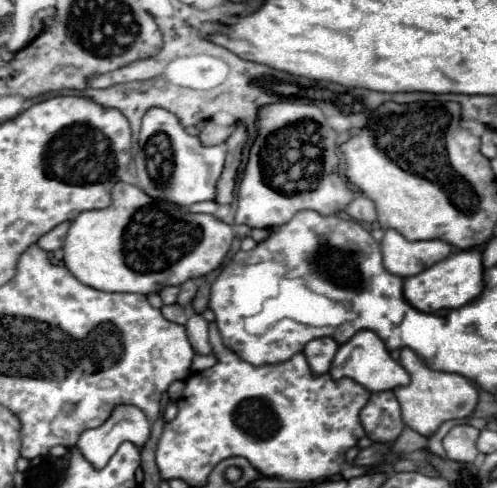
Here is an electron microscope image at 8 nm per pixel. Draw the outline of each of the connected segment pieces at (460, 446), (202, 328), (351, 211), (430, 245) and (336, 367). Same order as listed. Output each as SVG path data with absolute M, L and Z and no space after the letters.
M457 425L453 427L447 437L443 439L443 447L449 459L453 461L461 461L461 463L473 463L477 457L477 437L479 437L479 429L471 427L471 425Z
M191 311L187 317L187 323L185 323L185 329L187 329L187 337L189 337L195 353L209 355L211 347L209 347L209 337L207 337L207 321L199 313Z
M357 195L347 207L345 207L345 213L349 217L353 217L355 221L361 221L361 223L373 223L377 219L375 215L375 205L371 199L363 197L363 195Z
M387 229L381 239L381 251L387 271L407 279L445 259L453 247L441 239L407 241L395 229Z
M363 329L359 333L355 333L347 343L343 343L331 363L331 377L333 379L341 379L341 377L351 377L357 383L361 383L365 389L369 389L371 393L379 393L379 391L391 391L395 387L407 385L409 383L409 375L407 371L389 355L385 343L379 339L377 333Z

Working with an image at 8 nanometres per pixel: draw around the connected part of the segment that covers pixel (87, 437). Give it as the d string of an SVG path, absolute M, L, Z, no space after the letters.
M119 405L103 425L83 431L79 435L77 447L93 463L93 467L101 469L123 441L131 441L137 447L143 447L147 439L149 421L145 413L135 405Z

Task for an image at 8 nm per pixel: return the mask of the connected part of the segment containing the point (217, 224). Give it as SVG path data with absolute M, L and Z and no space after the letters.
M119 181L111 191L109 207L83 211L71 221L63 261L83 285L99 291L147 295L217 269L233 237L233 227L213 215L191 213L187 207L151 199L141 187Z

